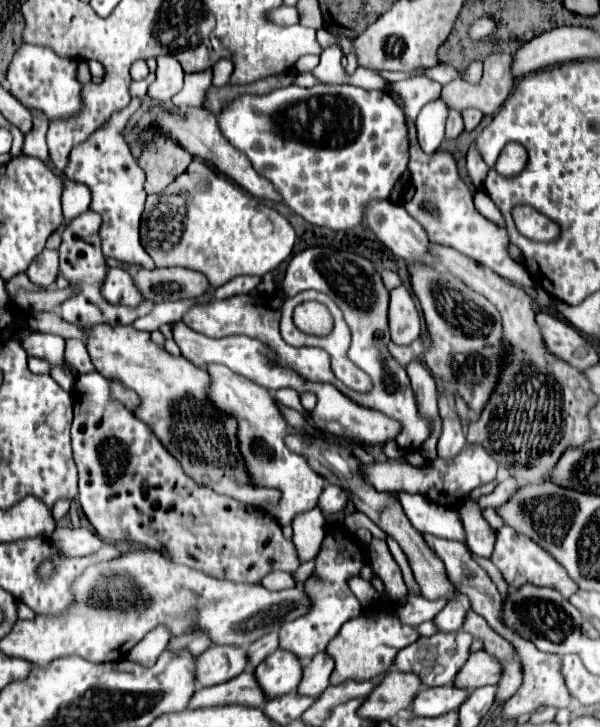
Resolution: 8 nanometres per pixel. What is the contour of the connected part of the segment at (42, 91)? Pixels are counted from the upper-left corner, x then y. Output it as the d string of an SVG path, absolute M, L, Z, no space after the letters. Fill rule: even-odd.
M24 43L22 49L16 51L14 55L6 79L10 83L10 95L18 99L26 109L44 113L48 123L78 117L84 109L84 99L82 99L84 85L78 81L78 61L58 57L48 47L36 47Z

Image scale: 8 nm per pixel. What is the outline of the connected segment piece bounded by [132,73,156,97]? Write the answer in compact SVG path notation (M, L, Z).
M149 73L146 79L142 79L142 81L134 81L134 83L132 83L132 95L136 95L136 97L144 97L144 95L148 93L148 87L152 85L152 81L154 81L155 78L155 73Z

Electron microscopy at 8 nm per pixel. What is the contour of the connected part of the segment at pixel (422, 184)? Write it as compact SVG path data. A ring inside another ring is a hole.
M412 139L408 169L412 173L412 181L410 181L408 191L402 197L402 205L428 231L432 243L446 245L460 251L462 255L482 263L484 267L492 269L494 273L512 281L514 285L519 285L524 289L533 288L534 282L530 273L526 272L522 265L518 265L518 261L512 261L508 257L506 229L496 227L492 221L484 219L474 209L472 191L460 179L456 161L448 153L436 151L436 155L424 155L416 139Z

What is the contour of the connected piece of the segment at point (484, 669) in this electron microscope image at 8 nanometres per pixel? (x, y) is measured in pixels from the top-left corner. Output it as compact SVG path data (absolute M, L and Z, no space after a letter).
M476 651L470 655L468 663L456 675L456 687L476 689L482 685L496 685L502 677L502 665L496 657L486 651Z

